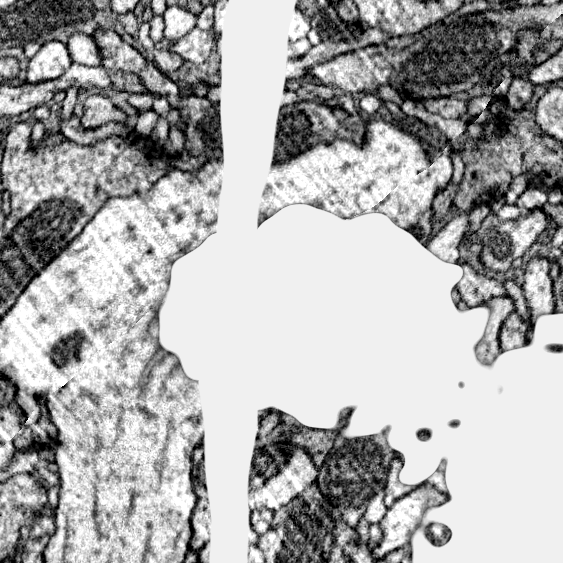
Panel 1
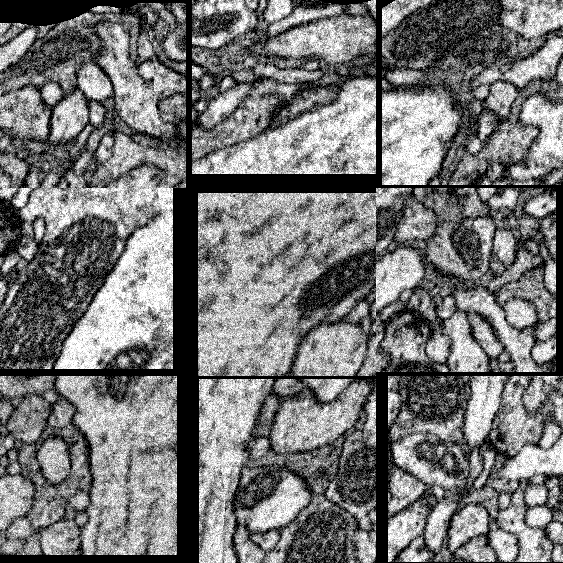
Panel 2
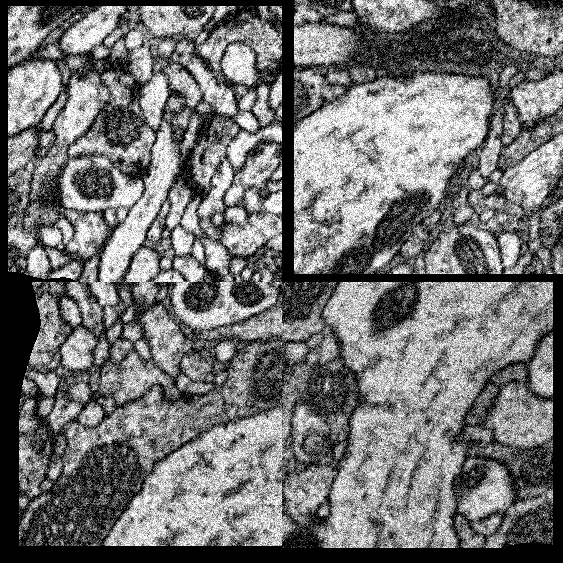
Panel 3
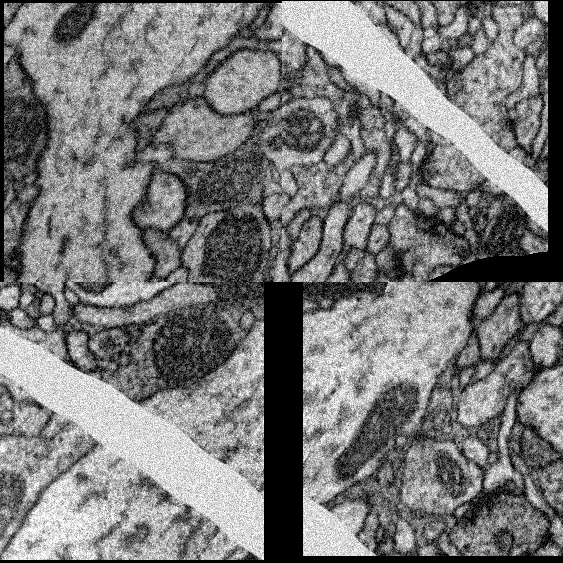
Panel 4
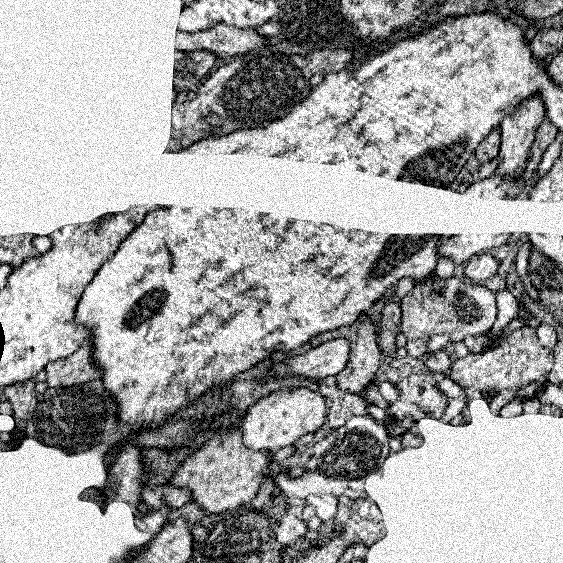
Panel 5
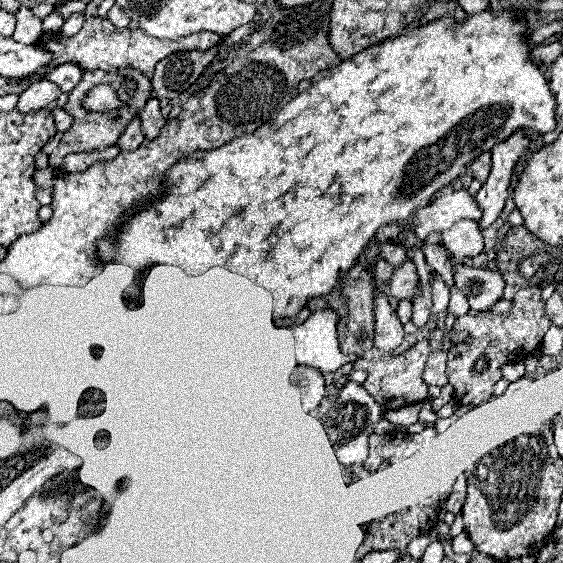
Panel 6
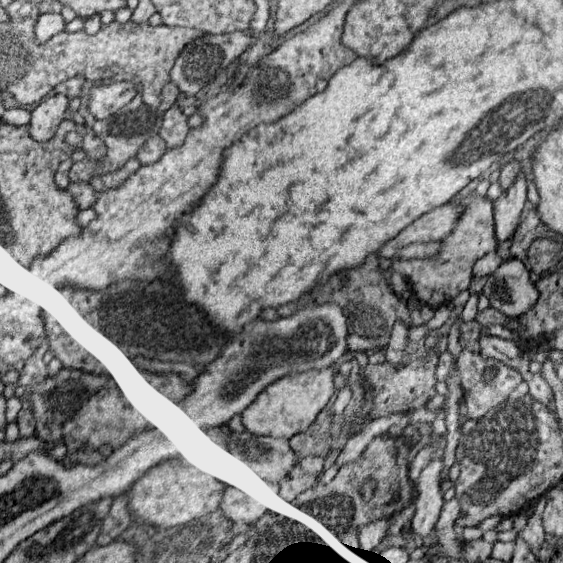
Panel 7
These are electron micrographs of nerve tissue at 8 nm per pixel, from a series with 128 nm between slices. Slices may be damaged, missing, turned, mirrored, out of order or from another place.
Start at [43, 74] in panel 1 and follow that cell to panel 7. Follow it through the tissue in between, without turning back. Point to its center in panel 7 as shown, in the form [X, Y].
[44, 120]

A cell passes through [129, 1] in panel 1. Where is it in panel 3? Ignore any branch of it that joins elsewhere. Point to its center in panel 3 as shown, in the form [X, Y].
[146, 289]

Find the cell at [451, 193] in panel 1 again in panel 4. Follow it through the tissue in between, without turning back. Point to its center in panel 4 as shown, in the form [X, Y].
[385, 477]

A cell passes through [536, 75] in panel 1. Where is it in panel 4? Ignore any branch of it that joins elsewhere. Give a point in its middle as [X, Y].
[492, 335]

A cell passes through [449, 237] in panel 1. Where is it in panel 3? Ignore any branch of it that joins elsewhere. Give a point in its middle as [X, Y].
[81, 38]

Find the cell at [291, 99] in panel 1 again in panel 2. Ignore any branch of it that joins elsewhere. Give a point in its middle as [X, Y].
[223, 106]

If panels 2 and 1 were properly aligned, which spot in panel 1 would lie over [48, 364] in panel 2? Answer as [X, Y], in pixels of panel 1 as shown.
[0, 331]

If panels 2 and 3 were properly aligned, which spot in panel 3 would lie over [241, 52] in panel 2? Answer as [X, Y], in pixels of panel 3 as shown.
[256, 328]

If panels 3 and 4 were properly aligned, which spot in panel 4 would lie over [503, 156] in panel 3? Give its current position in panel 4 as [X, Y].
[468, 365]

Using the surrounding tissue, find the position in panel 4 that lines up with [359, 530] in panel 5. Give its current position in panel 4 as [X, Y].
[312, 194]

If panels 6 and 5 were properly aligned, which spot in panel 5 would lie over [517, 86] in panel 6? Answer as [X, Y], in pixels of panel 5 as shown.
[527, 70]

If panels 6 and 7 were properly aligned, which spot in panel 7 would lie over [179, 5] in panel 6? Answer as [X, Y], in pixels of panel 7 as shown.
[203, 1]

